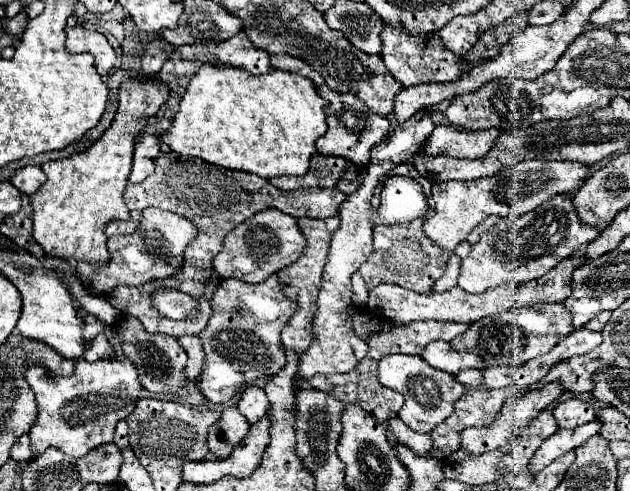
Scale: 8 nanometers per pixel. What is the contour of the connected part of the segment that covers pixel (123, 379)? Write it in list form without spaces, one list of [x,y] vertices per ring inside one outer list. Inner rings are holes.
[[[109,331],[109,337],[113,339],[117,359],[75,363],[75,371],[69,377],[55,377],[49,369],[37,365],[27,369],[25,379],[37,401],[37,419],[29,431],[33,457],[41,455],[51,445],[59,447],[69,457],[83,457],[91,449],[113,441],[115,423],[133,411],[141,393],[137,369],[121,351],[121,335]]]

